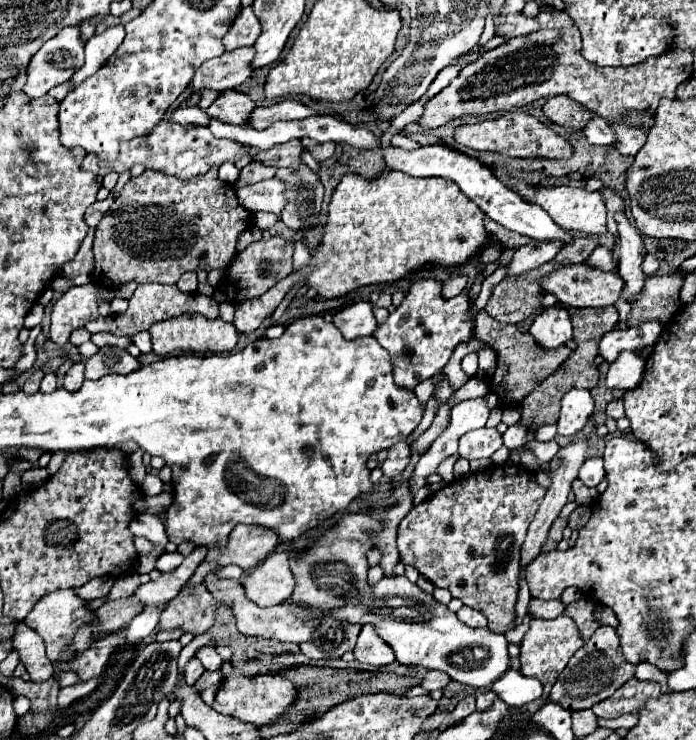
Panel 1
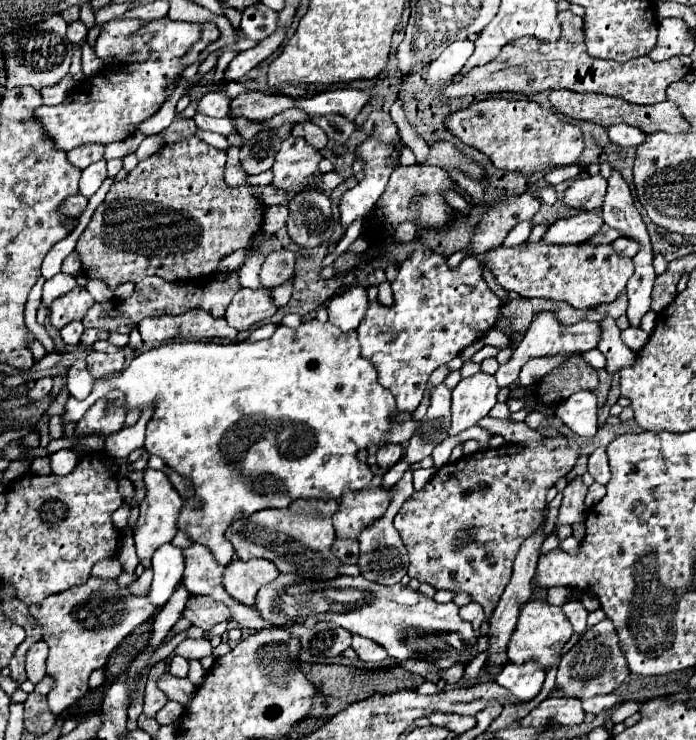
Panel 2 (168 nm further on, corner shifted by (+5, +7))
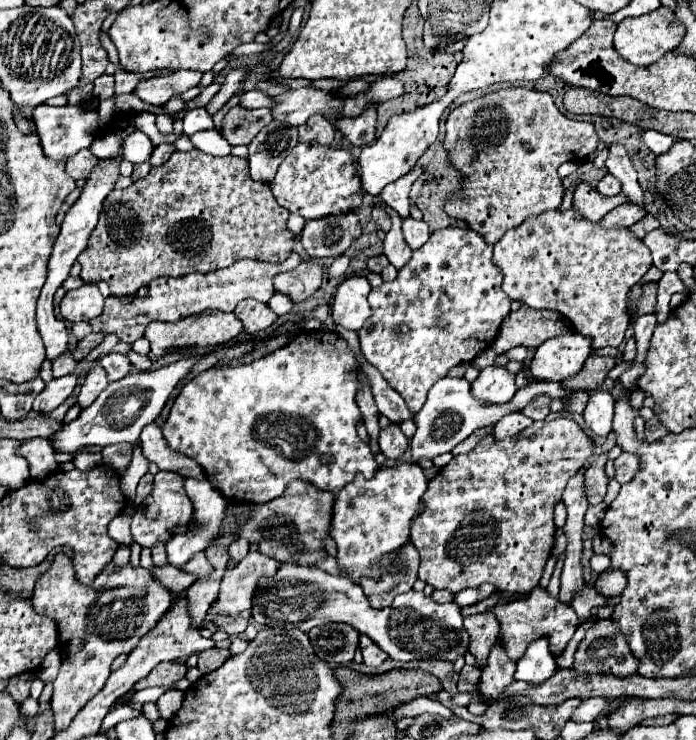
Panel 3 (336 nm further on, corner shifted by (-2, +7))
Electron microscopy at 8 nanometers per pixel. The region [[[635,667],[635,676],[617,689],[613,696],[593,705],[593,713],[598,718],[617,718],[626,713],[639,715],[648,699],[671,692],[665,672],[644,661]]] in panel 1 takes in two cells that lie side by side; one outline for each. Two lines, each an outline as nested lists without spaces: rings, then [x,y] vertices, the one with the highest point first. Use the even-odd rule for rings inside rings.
[[[641,661],[636,666],[635,676],[639,681],[655,681],[661,685],[662,694],[670,693],[667,685],[667,675],[649,662]]]
[[[633,676],[621,688],[617,689],[613,696],[593,705],[592,710],[598,718],[617,718],[626,713],[629,715],[639,715],[648,699],[661,697],[661,694],[661,685],[659,683],[655,683],[655,681],[639,681],[637,677]]]

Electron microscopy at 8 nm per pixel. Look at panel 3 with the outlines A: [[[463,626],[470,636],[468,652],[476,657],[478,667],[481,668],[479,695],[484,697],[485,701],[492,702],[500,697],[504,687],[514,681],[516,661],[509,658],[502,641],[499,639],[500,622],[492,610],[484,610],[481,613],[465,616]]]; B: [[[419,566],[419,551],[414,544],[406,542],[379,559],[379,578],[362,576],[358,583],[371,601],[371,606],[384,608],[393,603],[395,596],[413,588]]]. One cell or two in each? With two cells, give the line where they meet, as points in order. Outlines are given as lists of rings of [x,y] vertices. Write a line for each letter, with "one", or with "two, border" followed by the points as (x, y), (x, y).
A: two, border (498, 637), (488, 651), (486, 660), (481, 668)
B: one

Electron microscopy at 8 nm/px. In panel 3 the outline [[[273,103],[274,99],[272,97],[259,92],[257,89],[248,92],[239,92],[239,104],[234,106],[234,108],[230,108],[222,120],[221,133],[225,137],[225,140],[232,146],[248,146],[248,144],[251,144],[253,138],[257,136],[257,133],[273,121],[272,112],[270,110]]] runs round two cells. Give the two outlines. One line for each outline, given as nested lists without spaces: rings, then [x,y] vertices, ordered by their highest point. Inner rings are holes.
[[[254,89],[248,92],[239,92],[239,106],[243,108],[256,110],[259,108],[270,108],[273,106],[274,99],[268,94],[261,93]]]
[[[237,105],[225,114],[221,133],[232,146],[248,146],[271,121],[273,117],[270,108],[251,110]]]

